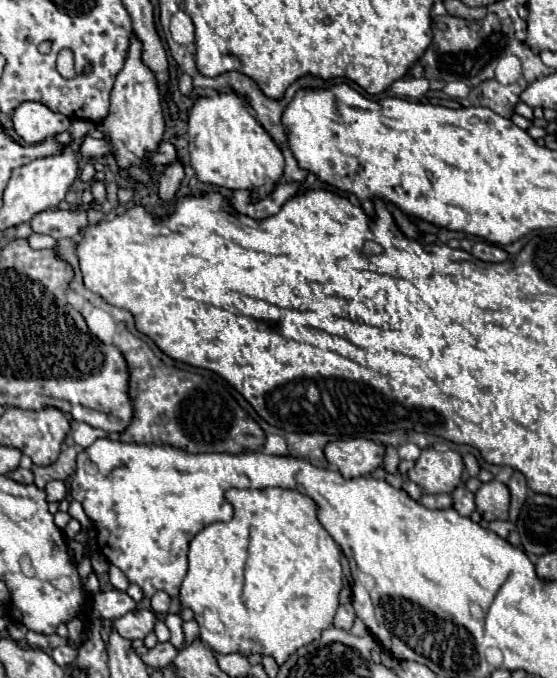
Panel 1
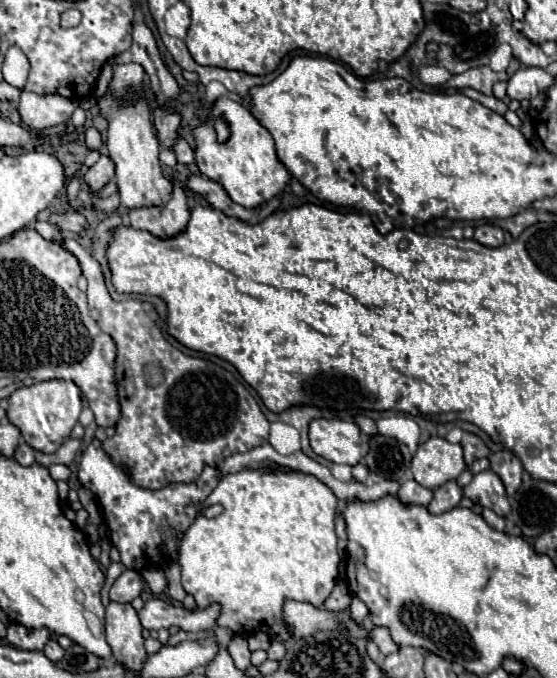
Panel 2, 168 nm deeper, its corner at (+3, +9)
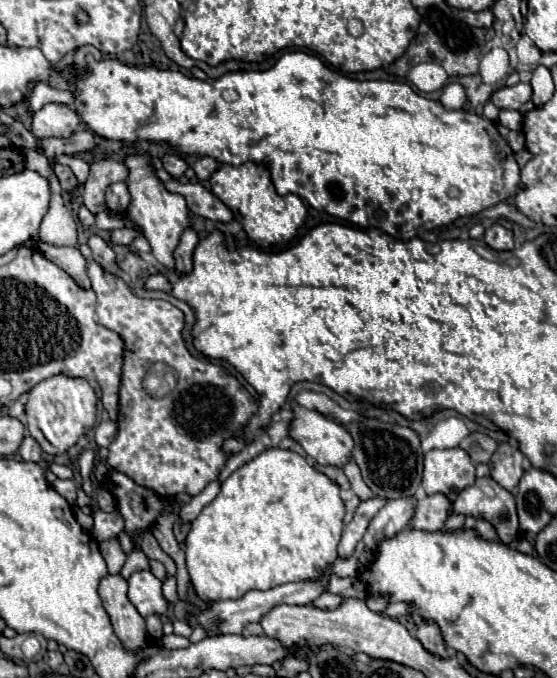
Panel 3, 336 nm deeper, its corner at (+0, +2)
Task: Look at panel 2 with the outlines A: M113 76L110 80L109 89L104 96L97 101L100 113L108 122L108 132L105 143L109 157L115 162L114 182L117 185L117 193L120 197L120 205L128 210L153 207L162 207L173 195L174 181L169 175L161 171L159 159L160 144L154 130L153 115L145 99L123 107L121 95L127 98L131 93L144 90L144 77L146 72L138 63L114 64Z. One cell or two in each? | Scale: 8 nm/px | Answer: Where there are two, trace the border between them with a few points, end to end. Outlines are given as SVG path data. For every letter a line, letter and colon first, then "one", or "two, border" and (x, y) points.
A: one

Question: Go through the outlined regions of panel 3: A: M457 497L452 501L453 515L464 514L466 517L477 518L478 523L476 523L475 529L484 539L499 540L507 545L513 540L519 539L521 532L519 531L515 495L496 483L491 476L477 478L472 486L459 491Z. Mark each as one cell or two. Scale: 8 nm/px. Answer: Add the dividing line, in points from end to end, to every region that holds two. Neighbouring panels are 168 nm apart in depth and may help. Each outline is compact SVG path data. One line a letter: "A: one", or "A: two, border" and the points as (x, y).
A: two, border (478, 519), (480, 517), (487, 519), (497, 533), (498, 539)

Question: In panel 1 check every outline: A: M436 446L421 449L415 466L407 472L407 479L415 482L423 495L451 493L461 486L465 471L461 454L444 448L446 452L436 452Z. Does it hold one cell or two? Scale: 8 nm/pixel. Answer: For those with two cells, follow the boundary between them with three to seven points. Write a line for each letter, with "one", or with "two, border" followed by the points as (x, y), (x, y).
A: one

